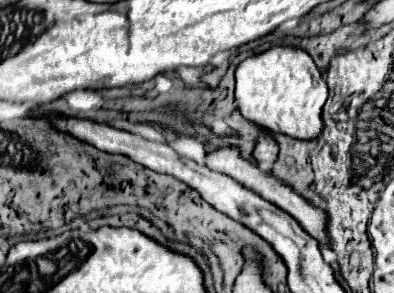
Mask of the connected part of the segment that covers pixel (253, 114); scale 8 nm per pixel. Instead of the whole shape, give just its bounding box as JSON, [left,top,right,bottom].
[235,46,328,138]

